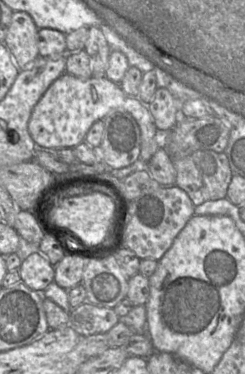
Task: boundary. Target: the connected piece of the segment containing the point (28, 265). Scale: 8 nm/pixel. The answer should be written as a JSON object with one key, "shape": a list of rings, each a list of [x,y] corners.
{"shape":[[[40,251],[26,257],[18,271],[21,281],[38,292],[43,292],[54,282],[55,266]]]}

